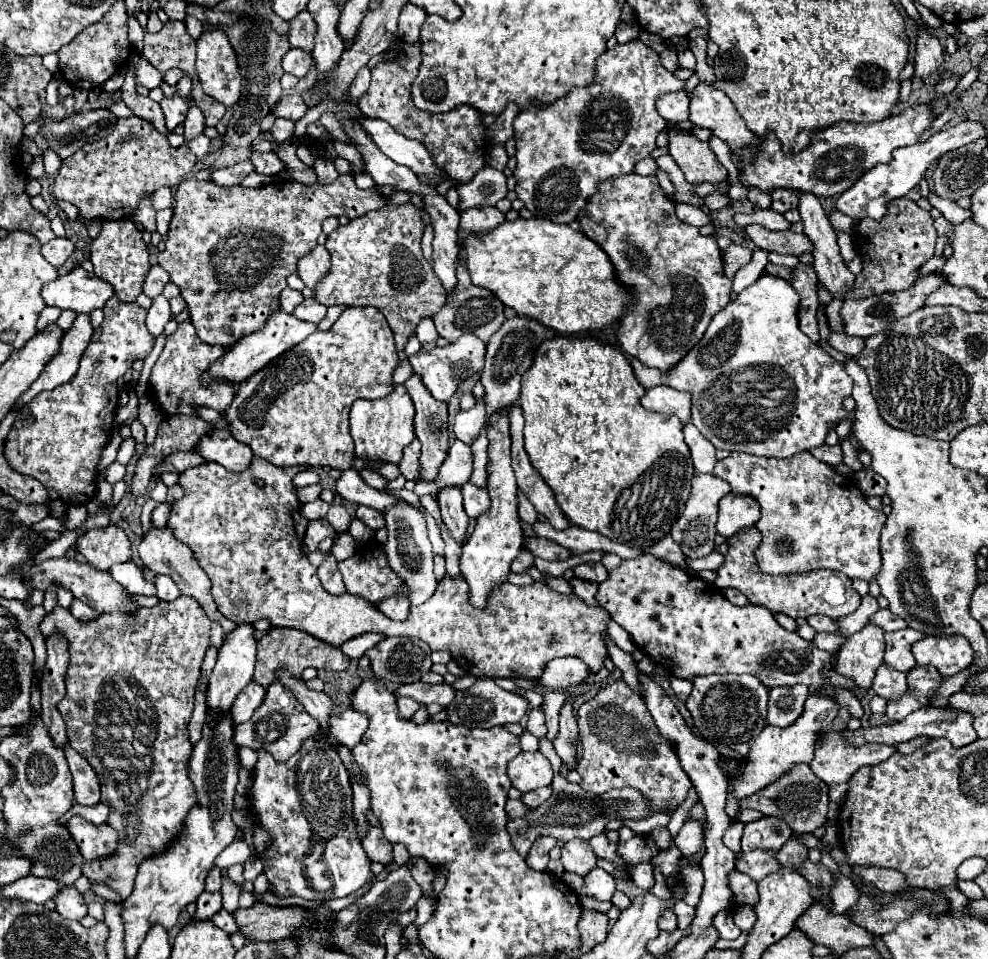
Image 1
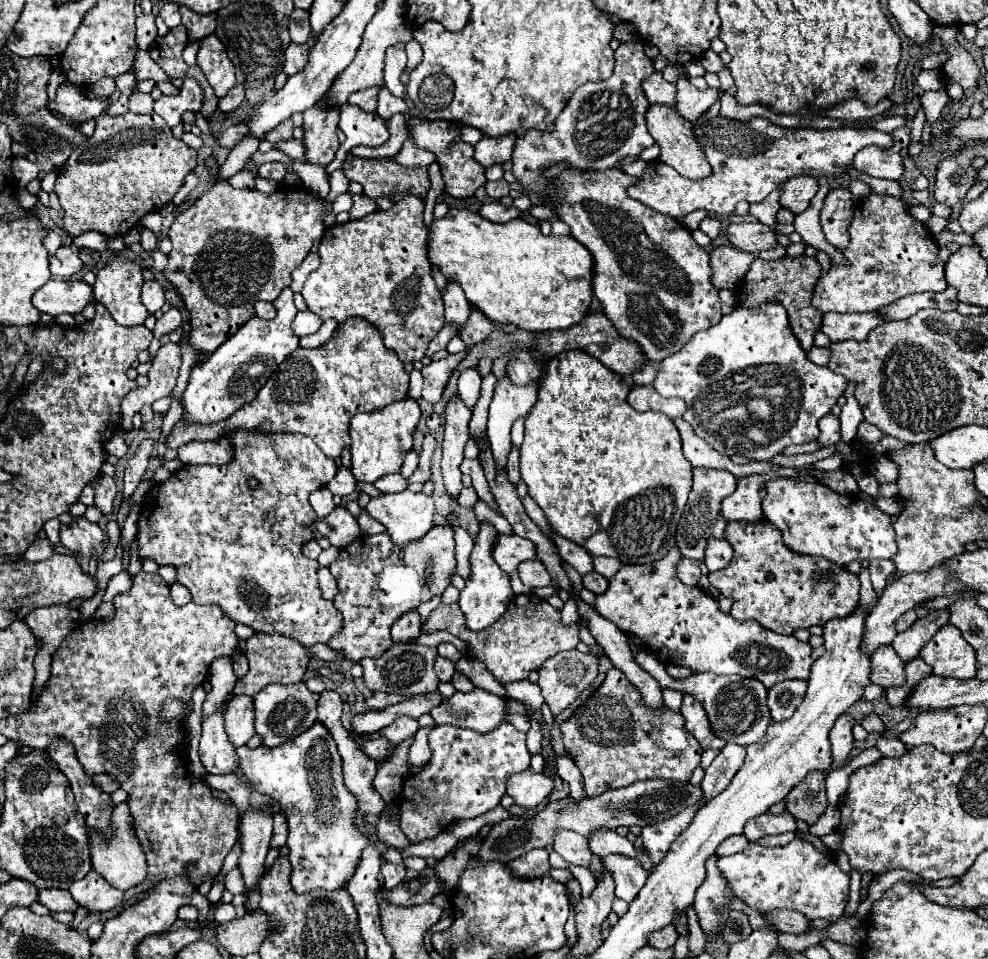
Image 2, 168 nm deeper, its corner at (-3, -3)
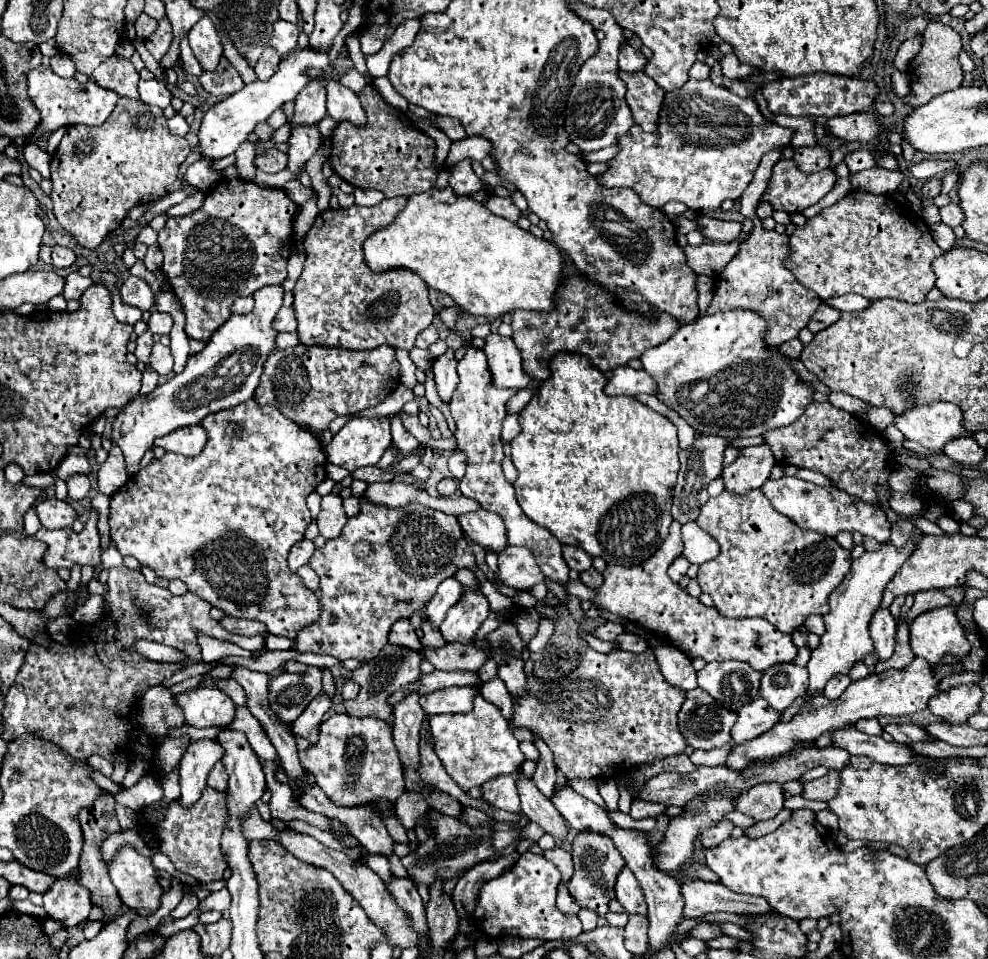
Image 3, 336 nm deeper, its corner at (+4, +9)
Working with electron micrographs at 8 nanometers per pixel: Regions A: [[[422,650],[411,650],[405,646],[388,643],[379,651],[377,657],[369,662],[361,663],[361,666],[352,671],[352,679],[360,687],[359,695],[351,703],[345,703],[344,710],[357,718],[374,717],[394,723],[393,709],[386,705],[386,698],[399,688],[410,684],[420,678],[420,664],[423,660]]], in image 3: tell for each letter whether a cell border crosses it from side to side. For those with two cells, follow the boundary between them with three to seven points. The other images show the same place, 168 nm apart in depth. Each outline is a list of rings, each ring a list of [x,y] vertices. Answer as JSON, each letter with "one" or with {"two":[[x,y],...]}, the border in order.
{"A":"one"}

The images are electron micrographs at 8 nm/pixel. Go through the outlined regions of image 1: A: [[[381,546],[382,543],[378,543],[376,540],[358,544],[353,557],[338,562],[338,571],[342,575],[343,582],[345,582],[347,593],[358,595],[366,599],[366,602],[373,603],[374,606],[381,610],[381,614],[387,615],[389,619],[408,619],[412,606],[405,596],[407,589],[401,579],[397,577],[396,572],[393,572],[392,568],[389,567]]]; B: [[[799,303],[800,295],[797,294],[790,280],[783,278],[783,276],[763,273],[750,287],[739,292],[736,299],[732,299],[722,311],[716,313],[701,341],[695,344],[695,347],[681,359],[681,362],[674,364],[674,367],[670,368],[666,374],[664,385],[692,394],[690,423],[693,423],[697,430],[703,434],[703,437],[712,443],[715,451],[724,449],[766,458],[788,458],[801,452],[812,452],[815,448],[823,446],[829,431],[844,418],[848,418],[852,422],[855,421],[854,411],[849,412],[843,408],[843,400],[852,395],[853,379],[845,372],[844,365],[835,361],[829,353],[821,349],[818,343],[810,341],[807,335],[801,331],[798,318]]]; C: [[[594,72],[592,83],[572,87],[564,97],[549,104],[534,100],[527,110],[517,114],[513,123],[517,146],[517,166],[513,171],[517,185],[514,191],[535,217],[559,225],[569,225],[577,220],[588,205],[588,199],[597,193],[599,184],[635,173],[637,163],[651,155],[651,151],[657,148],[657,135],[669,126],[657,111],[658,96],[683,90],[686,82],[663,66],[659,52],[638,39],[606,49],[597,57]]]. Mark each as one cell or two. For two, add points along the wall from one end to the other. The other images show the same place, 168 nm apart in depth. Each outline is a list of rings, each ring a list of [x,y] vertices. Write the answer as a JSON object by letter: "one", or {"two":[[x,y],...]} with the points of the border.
{"A":{"two":[[404,595],[396,593],[390,597],[381,598],[376,605]]},"B":"one","C":"one"}

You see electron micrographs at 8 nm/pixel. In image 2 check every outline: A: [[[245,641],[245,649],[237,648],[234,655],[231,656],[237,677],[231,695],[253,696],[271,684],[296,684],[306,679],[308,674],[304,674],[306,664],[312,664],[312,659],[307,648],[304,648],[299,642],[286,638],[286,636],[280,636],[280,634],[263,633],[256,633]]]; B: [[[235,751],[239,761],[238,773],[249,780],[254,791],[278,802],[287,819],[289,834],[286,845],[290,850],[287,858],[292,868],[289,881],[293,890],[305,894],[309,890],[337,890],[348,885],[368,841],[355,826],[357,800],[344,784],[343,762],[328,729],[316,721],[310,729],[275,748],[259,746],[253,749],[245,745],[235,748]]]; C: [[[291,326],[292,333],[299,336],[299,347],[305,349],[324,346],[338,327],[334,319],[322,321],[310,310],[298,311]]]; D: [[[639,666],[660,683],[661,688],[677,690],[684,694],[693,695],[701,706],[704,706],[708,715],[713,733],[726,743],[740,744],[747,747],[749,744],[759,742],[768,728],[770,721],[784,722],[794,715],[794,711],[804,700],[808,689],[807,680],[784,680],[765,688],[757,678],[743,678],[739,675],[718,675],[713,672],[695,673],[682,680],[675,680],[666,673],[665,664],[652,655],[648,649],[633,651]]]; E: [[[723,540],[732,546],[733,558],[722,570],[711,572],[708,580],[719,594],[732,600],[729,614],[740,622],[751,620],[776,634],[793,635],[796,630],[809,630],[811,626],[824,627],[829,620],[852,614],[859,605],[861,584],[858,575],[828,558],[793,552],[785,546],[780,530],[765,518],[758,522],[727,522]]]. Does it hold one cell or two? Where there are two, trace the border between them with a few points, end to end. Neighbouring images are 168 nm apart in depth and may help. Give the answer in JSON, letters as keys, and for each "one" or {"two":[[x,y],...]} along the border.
{"A":{"two":[[244,650],[248,669],[243,676],[237,679]]},"B":"one","C":{"two":[[323,321],[315,331],[299,337]]},"D":{"two":[[767,689],[766,705],[771,720]]},"E":"one"}

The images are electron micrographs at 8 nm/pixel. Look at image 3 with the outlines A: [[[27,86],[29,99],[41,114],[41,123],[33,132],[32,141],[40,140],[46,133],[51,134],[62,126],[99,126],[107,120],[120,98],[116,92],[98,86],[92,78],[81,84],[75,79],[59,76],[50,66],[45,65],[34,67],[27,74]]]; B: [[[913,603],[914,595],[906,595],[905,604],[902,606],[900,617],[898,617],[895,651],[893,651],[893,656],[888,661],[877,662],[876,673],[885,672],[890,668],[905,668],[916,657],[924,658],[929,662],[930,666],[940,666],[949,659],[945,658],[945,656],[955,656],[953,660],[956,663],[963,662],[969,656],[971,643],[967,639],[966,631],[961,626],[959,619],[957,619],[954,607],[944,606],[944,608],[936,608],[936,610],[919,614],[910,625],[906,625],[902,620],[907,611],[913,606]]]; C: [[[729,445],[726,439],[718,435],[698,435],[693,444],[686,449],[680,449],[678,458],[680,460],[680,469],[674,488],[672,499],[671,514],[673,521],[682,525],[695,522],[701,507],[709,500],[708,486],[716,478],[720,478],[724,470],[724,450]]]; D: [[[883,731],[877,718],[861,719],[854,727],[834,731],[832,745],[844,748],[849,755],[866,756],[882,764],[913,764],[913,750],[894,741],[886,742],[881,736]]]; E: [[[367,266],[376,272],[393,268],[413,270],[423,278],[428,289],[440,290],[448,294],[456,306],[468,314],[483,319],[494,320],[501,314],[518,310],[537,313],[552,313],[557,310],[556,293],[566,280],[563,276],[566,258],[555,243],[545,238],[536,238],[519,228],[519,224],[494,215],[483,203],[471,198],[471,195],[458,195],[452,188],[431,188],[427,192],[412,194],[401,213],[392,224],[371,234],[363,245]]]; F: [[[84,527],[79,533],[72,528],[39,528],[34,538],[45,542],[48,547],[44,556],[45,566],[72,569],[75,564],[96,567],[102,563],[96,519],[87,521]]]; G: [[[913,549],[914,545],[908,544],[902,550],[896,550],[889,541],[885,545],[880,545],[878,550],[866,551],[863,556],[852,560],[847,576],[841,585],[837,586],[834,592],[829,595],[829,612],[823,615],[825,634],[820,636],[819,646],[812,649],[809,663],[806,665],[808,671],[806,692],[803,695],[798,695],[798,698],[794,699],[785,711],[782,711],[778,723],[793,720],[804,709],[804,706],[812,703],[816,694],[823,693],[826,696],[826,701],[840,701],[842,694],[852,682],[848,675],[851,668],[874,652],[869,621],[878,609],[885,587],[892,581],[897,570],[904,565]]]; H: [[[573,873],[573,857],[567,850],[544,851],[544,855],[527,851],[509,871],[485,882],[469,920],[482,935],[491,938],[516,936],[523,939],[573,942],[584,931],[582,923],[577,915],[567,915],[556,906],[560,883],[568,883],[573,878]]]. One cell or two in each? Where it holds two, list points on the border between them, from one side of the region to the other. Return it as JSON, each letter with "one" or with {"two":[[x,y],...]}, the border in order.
{"A":"one","B":{"two":[[908,625],[909,645],[916,656]]},"C":"one","D":{"two":[[854,727],[869,735],[880,736]]},"E":"one","F":"one","G":{"two":[[847,674],[841,673],[835,676],[822,689],[823,692]]},"H":{"two":[[544,854],[558,870],[562,882]]}}

